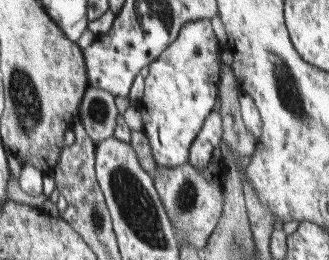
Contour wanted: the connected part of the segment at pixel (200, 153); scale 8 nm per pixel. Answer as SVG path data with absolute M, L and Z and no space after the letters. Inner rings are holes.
M220 110L212 111L204 120L202 130L190 145L188 162L198 170L204 170L210 163L214 147L222 142L224 120Z

